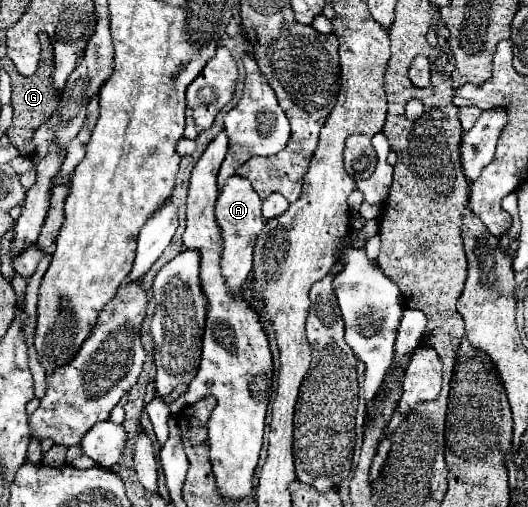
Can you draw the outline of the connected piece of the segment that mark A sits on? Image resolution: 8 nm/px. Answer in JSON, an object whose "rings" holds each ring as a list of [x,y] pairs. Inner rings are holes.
{"rings":[[[234,174],[226,180],[224,188],[220,190],[218,202],[216,202],[216,220],[222,228],[222,240],[224,240],[224,250],[222,250],[222,274],[226,280],[226,286],[232,294],[234,300],[240,298],[242,288],[246,284],[246,278],[252,268],[252,246],[258,236],[258,232],[264,226],[264,218],[260,212],[262,200],[250,186],[248,178],[242,178],[240,174]]]}

